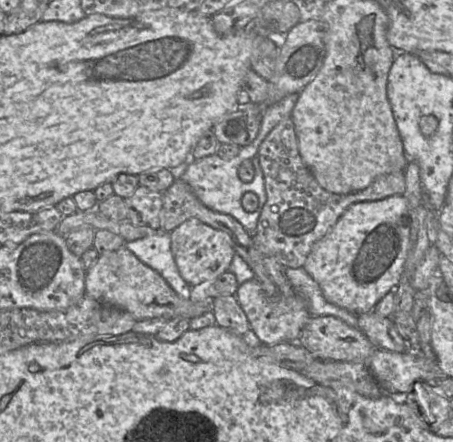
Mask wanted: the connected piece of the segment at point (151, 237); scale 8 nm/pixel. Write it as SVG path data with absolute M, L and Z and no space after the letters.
M162 230L126 241L124 246L140 261L159 273L183 299L190 298L191 286L181 277L171 251L170 233Z

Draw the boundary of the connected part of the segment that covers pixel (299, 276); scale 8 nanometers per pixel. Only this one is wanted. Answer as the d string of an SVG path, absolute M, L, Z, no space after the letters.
M300 268L285 269L286 277L293 287L295 294L301 297L313 317L335 316L351 327L358 328L358 317L348 310L329 303L323 297L318 283L304 270Z

